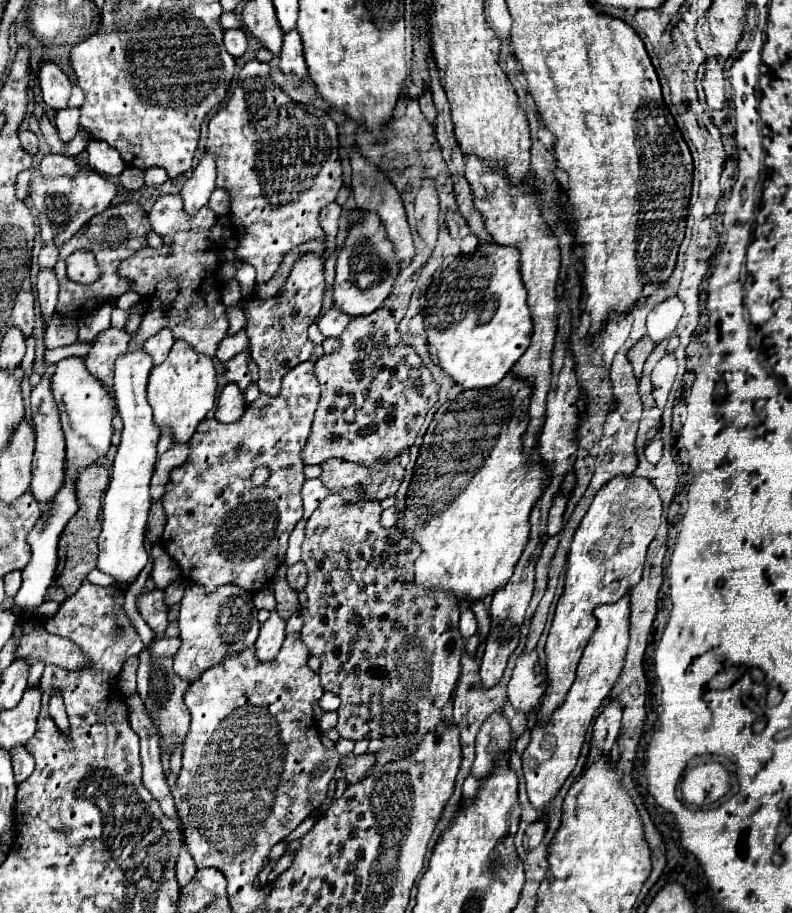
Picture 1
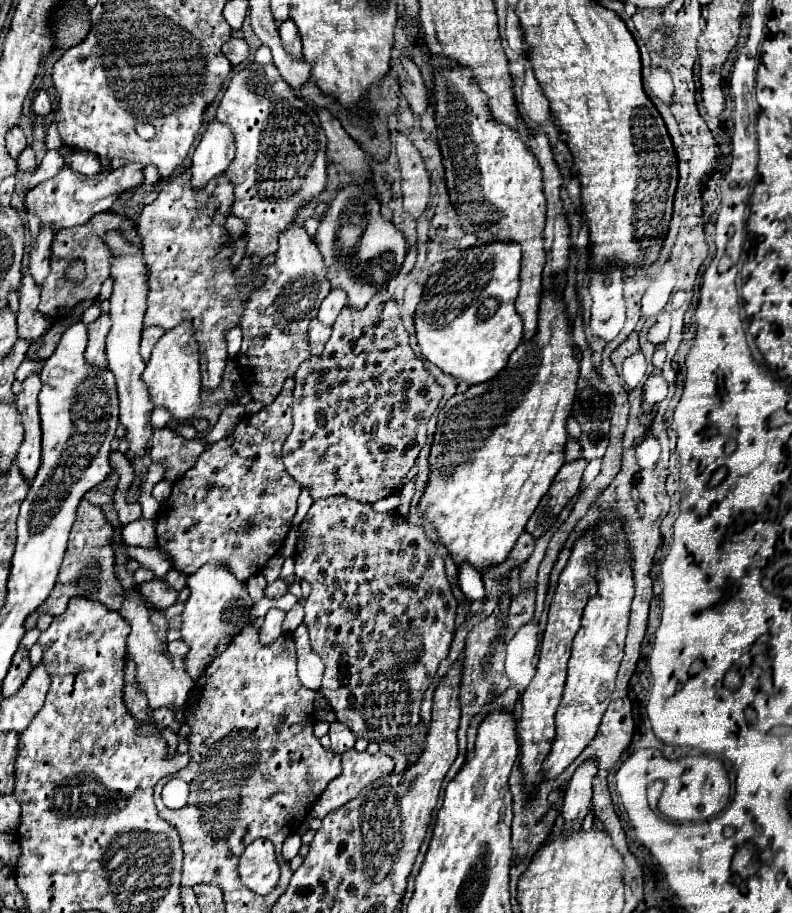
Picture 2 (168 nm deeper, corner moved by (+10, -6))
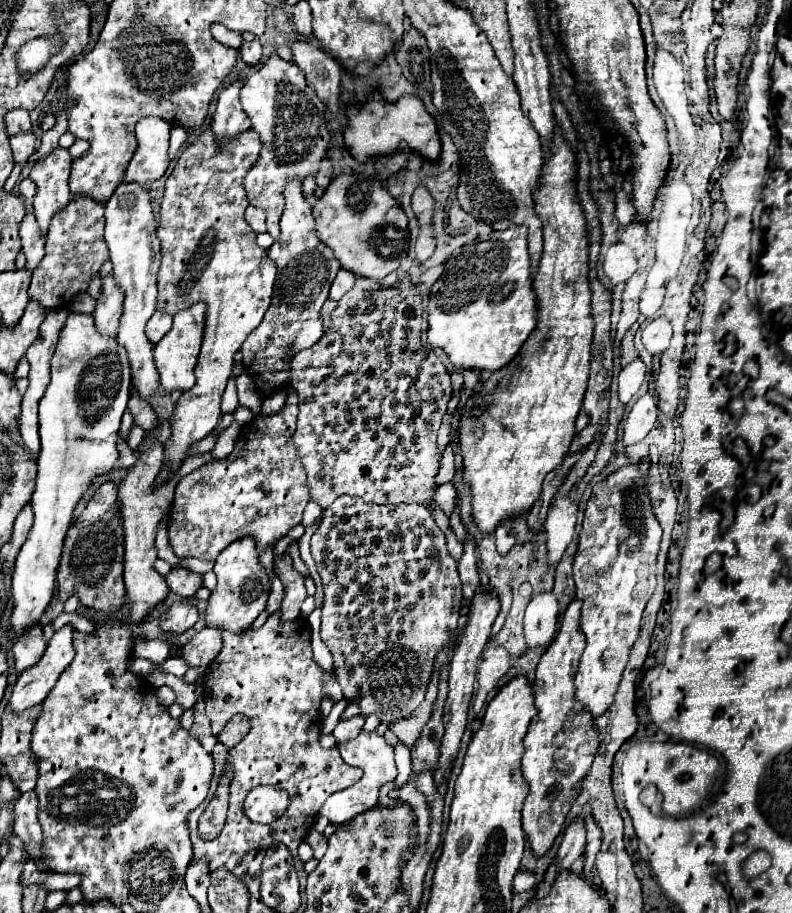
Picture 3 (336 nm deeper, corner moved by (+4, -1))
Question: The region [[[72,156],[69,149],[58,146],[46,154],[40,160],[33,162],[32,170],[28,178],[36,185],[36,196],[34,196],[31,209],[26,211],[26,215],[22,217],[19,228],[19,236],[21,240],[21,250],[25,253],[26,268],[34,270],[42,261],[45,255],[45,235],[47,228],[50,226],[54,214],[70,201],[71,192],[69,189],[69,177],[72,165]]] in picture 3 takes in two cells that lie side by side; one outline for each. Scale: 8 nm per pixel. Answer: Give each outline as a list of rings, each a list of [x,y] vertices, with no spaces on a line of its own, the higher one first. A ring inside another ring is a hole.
[[[58,146],[38,162],[33,162],[28,178],[34,182],[37,190],[31,209],[43,235],[47,235],[47,228],[54,214],[70,201],[72,159],[69,149]]]
[[[28,209],[26,215],[22,217],[19,236],[21,250],[26,256],[25,267],[33,271],[42,261],[43,255],[45,255],[45,235],[38,227],[38,221],[32,209]]]

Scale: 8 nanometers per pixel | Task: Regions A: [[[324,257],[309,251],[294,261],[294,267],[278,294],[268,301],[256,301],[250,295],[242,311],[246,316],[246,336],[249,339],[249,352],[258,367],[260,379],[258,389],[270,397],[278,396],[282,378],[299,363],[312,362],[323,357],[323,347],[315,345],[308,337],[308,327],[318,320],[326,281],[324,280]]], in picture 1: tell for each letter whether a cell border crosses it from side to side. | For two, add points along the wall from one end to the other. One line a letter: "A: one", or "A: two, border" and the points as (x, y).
A: one

